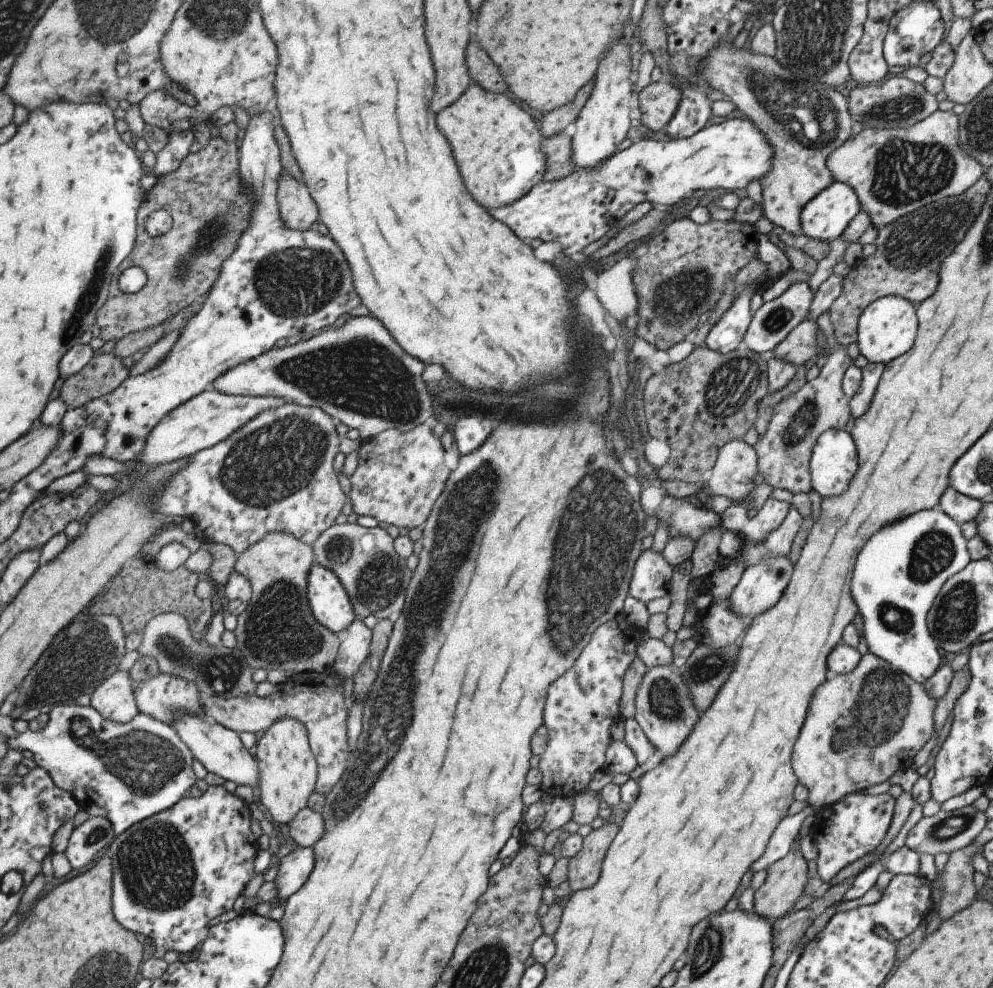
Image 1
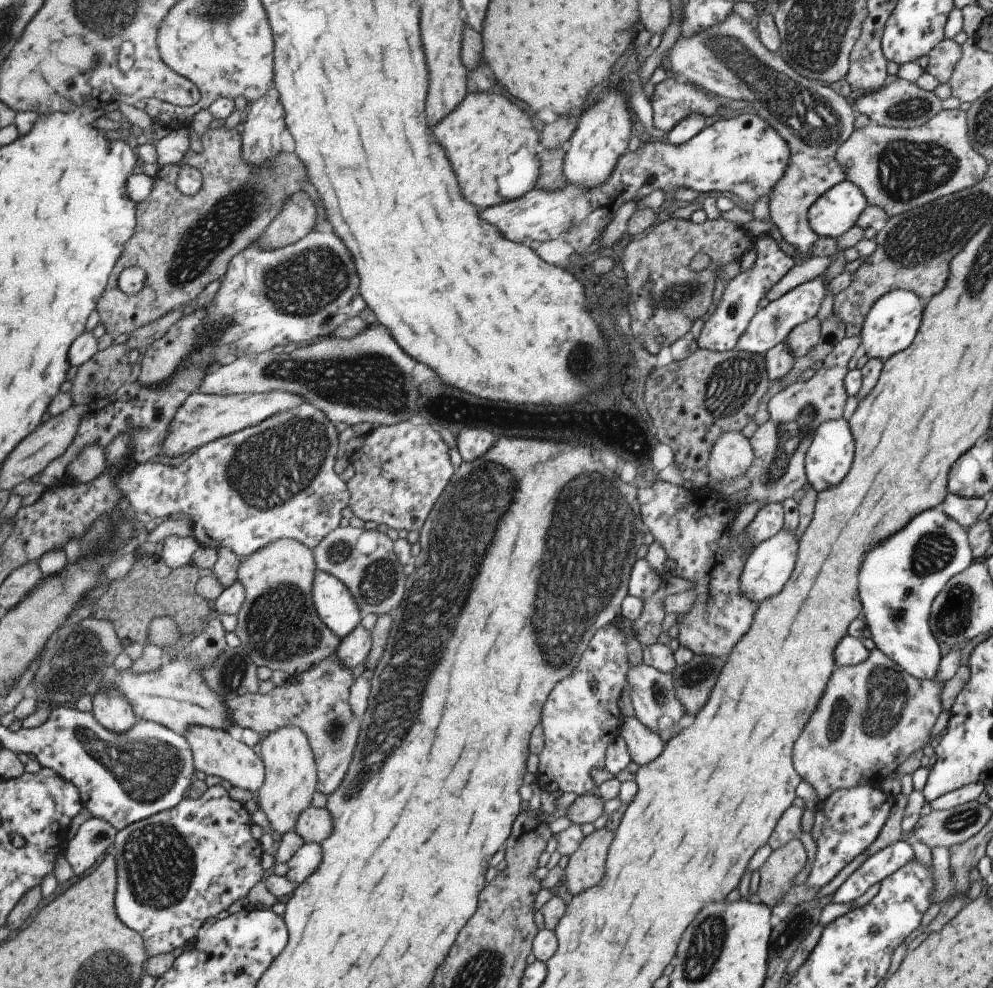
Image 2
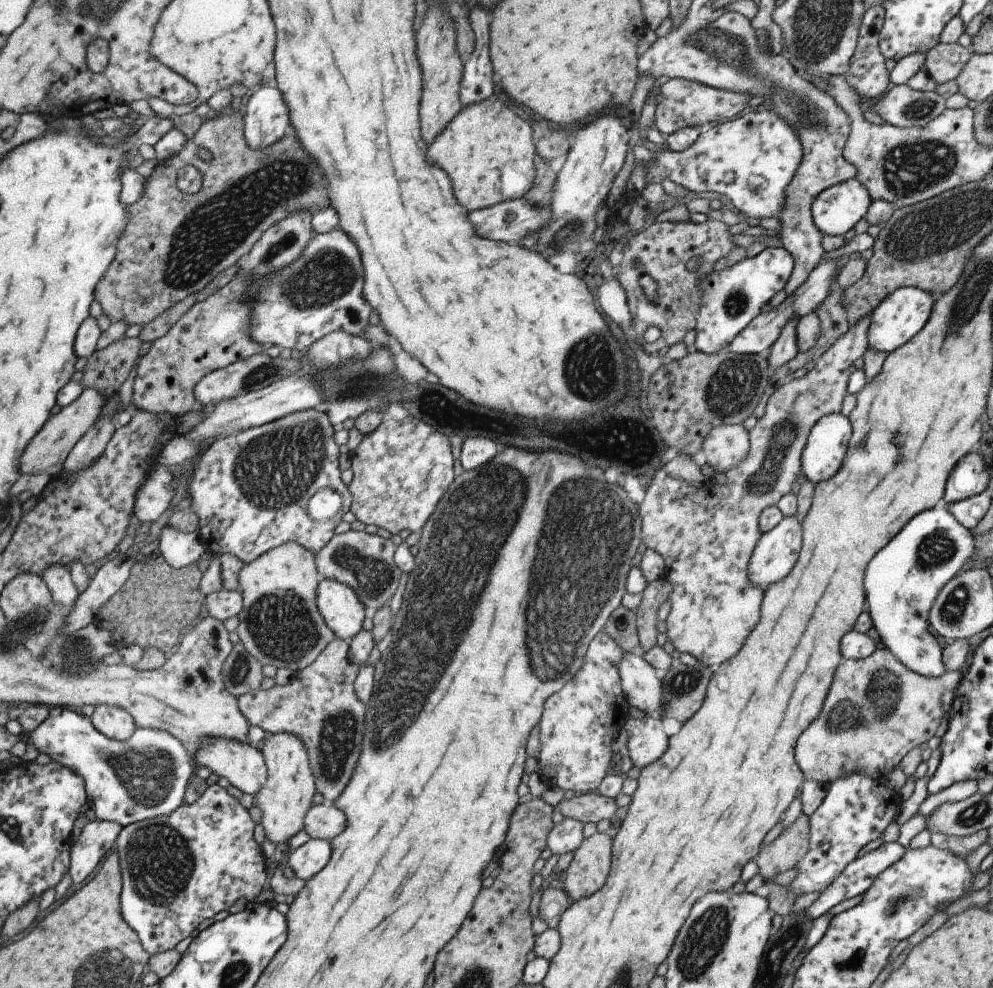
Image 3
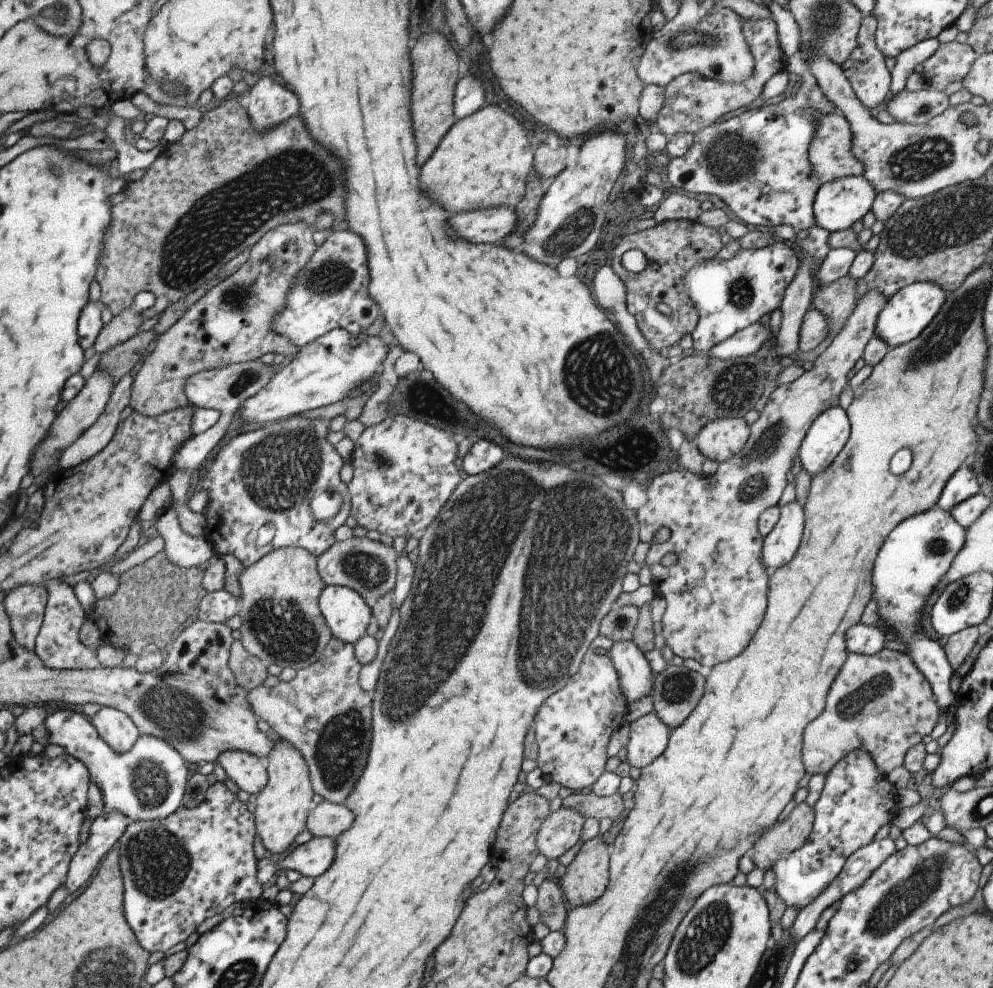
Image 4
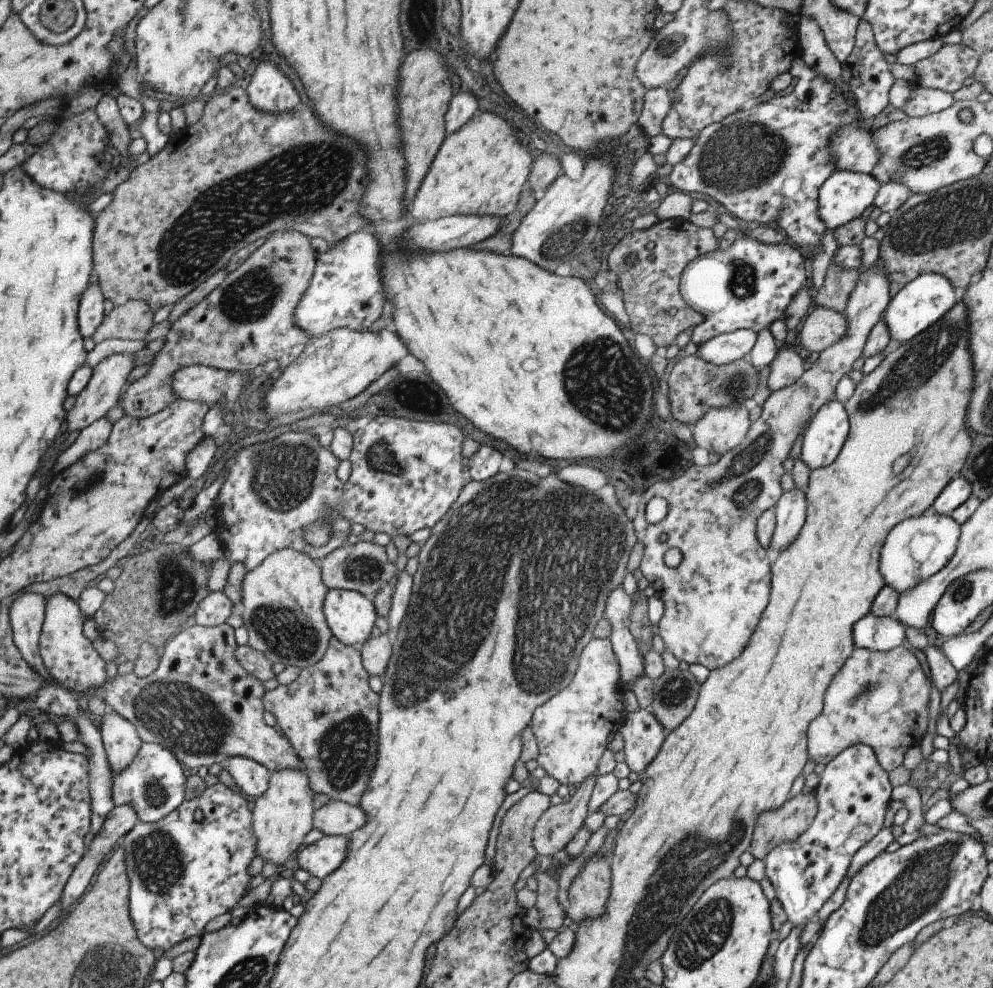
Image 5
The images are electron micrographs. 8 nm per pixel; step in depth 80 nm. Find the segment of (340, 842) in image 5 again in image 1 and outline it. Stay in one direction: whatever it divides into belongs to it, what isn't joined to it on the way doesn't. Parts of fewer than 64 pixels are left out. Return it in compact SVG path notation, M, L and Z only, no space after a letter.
M295 847L279 860L276 865L277 874L273 880L278 895L275 899L279 898L284 902L295 894L311 874L313 862L312 847Z

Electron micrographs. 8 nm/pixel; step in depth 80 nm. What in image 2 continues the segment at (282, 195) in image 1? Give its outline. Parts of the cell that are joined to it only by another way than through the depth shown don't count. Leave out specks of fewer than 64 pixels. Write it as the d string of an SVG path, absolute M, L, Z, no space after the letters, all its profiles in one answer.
M305 191L294 192L277 211L258 241L264 249L276 249L304 237L313 228L317 207Z

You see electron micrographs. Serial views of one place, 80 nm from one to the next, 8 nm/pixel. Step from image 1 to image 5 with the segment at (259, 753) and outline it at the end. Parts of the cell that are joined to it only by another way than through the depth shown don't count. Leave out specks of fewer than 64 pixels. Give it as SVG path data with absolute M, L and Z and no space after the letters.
M277 767L269 771L269 780L265 792L258 796L253 804L252 831L256 838L255 855L271 860L281 866L295 850L301 846L302 838L312 829L311 799L314 792L308 783L306 773L293 767Z

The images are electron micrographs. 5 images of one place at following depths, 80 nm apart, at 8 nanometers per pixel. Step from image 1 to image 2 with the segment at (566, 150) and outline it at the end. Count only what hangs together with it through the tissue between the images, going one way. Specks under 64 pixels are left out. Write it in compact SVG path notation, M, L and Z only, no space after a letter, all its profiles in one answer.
M565 147L554 149L539 148L537 156L540 160L540 171L536 186L533 189L552 191L561 188L566 183L562 169Z

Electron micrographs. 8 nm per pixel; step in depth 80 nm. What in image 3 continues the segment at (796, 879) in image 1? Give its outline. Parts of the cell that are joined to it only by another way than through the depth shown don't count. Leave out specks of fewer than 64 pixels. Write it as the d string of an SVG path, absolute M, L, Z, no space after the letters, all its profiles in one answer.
M801 813L785 831L768 846L759 848L753 858L758 874L765 882L772 881L774 876L794 868L808 851L809 825L808 816Z

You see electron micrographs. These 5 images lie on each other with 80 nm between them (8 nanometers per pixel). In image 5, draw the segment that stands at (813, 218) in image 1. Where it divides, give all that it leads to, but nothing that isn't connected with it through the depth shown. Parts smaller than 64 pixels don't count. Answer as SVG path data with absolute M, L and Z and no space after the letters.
M833 171L819 187L817 214L827 229L835 230L852 220L859 219L863 210L871 206L880 184L869 174L853 171Z

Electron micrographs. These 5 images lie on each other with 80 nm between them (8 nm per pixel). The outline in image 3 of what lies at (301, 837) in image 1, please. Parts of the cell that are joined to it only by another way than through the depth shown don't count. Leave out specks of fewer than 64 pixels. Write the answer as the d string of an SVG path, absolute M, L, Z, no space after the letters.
M322 802L320 805L312 804L309 810L304 814L302 830L307 833L309 839L323 839L330 841L344 827L344 816L340 810L333 805Z

